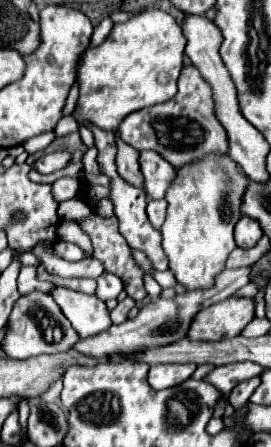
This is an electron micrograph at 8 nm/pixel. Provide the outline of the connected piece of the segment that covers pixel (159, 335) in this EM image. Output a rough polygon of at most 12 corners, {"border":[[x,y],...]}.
{"border":[[223,270],[211,288],[145,304],[133,320],[75,348],[107,358],[185,338],[193,316],[249,282]]}

